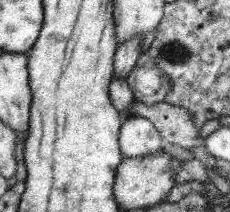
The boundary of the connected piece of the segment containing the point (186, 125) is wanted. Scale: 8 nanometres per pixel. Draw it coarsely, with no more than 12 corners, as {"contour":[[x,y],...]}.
{"contour":[[134,99],[133,117],[150,120],[163,144],[191,152],[204,141],[187,110]]}

